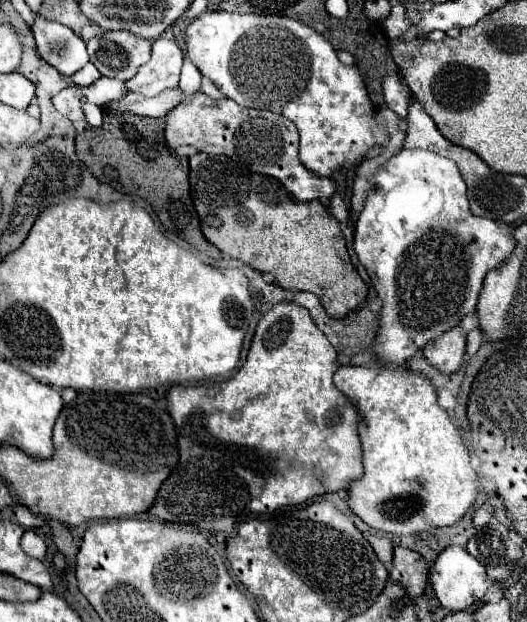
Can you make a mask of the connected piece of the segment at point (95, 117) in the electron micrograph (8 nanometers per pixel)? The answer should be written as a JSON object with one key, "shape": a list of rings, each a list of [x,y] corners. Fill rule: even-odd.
{"shape":[[[87,103],[87,105],[85,105],[85,115],[87,115],[87,123],[89,123],[91,127],[101,127],[101,125],[103,125],[103,111],[101,111],[97,105]]]}

